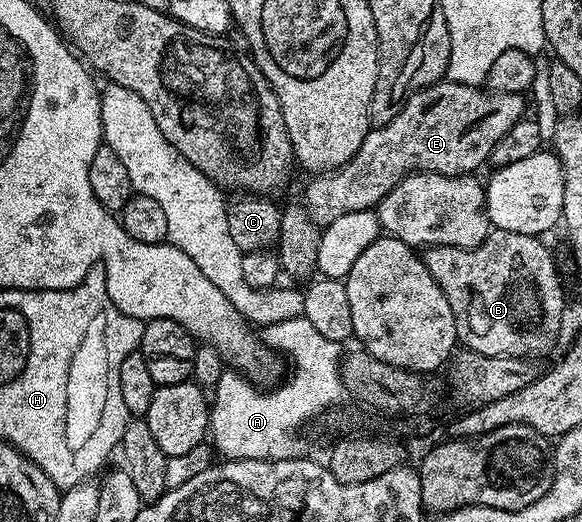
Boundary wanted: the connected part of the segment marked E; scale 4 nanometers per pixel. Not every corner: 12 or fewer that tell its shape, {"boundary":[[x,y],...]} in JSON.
{"boundary":[[447,81],[409,95],[354,157],[313,174],[323,229],[405,175],[472,175],[524,95]]}

